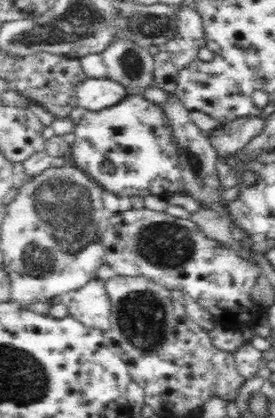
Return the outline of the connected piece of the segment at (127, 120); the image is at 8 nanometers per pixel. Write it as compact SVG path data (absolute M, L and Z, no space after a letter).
M128 93L104 109L86 111L81 120L75 125L75 141L71 144L72 155L76 165L85 169L103 189L117 195L145 196L158 195L160 198L168 199L172 193L185 194L185 183L181 175L176 146L170 138L170 126L162 112L162 108L152 101L146 100L140 93Z

